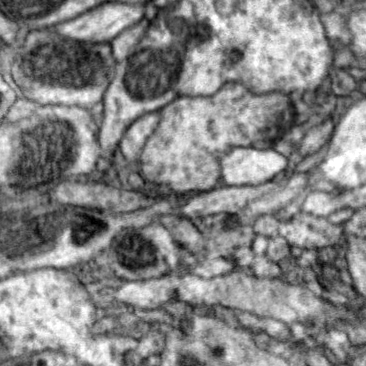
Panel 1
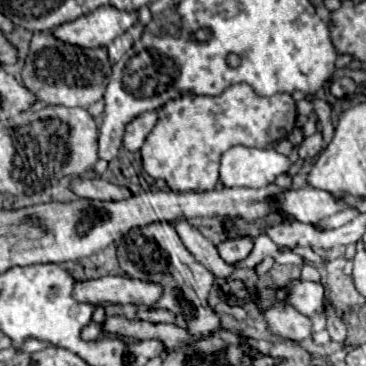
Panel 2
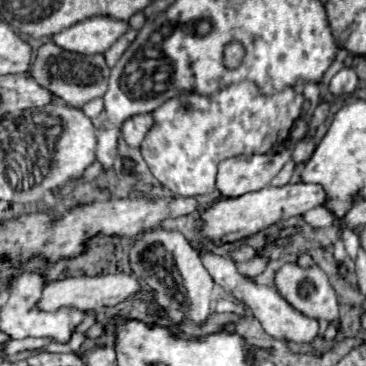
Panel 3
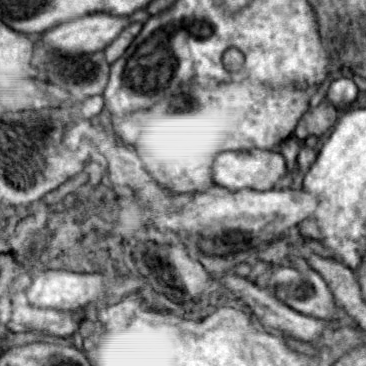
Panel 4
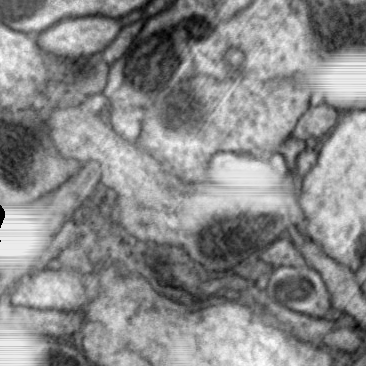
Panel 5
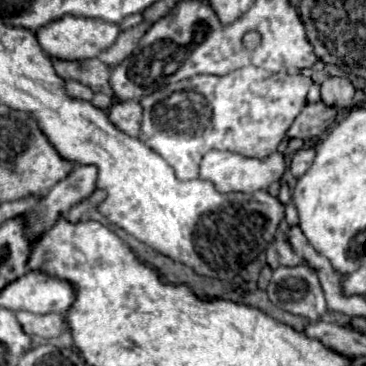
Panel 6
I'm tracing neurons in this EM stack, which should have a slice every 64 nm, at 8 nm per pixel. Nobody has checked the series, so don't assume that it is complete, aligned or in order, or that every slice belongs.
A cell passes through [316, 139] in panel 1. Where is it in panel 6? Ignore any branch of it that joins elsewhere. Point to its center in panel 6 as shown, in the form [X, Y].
[303, 160]

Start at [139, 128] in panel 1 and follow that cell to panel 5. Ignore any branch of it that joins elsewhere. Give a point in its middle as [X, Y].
[127, 122]

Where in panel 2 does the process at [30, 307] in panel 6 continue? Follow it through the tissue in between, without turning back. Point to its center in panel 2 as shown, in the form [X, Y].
[111, 289]

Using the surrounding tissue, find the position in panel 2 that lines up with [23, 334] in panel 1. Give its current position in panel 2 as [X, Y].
[21, 334]

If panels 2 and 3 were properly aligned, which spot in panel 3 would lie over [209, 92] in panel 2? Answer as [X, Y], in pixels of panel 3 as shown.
[208, 96]

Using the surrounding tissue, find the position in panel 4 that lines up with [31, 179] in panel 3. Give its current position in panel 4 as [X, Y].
[33, 180]

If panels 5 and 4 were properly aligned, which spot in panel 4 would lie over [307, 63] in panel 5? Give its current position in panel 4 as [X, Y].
[307, 63]

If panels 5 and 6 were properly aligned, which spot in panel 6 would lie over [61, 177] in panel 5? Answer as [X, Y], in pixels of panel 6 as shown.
[62, 172]

